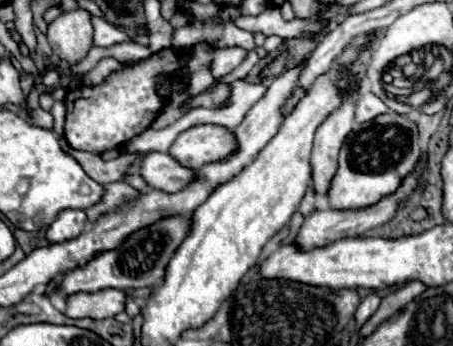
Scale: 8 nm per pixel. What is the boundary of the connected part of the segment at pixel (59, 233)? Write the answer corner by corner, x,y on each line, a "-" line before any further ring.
65,209
47,229
47,239
51,243
65,243
67,239
75,239
75,235
81,235
85,227
87,227
87,215
83,209

